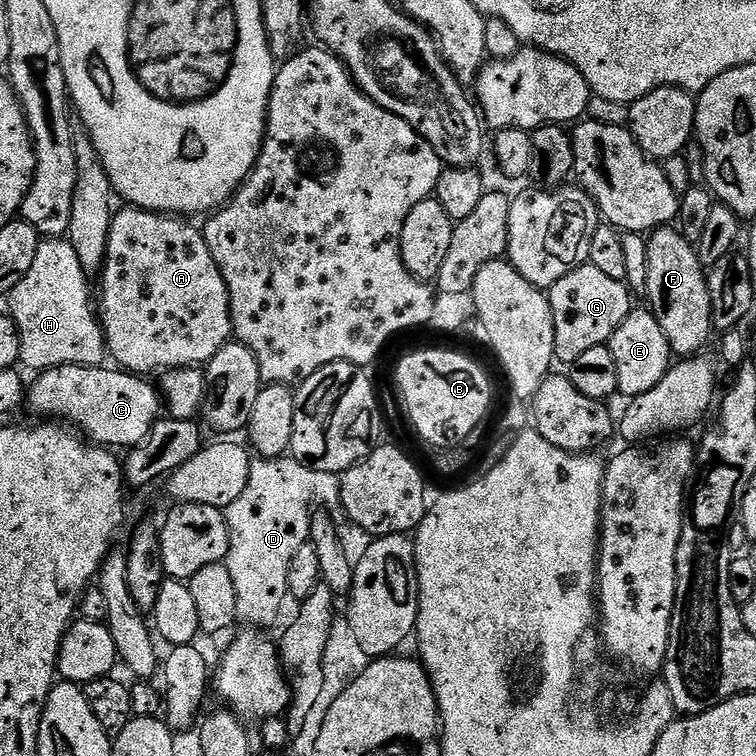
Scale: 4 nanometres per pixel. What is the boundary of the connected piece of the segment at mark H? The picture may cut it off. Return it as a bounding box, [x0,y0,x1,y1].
[6,238,107,372]

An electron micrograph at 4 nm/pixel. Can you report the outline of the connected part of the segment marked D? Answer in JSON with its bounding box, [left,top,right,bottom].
[224,457,342,630]

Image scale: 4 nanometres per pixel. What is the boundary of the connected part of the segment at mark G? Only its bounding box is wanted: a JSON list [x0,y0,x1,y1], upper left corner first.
[547,263,634,366]

